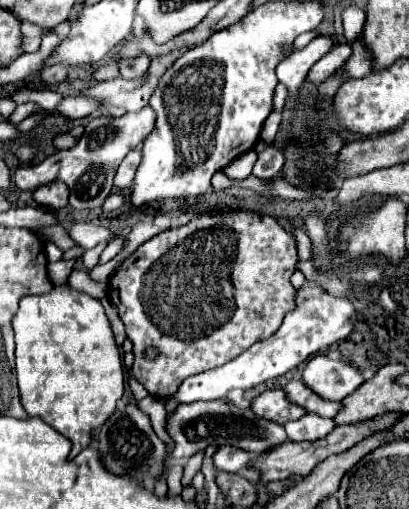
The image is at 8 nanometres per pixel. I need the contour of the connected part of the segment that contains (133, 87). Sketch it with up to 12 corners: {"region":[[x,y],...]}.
{"region":[[181,46],[153,58],[147,76],[99,82],[81,94],[107,106],[137,112],[149,102],[159,78],[181,54]]}

